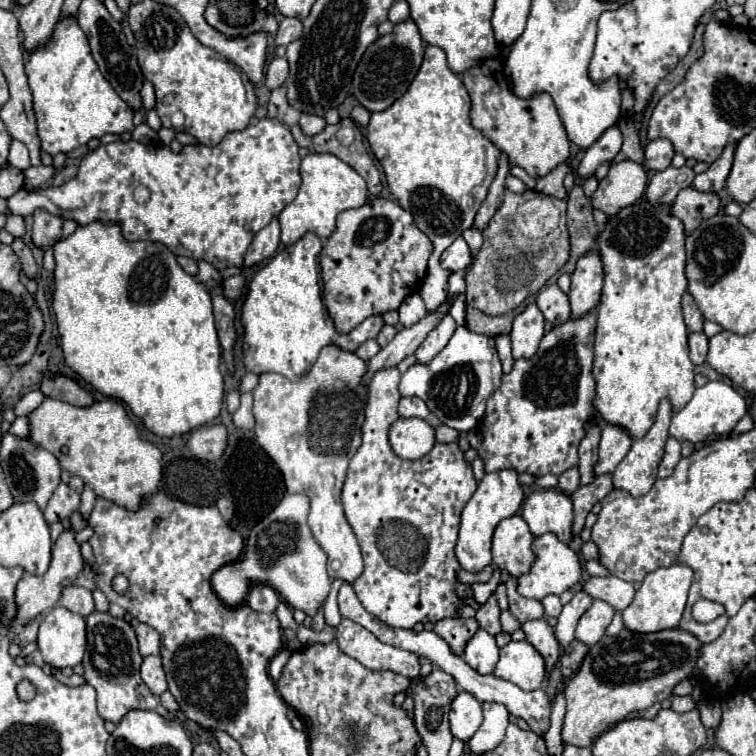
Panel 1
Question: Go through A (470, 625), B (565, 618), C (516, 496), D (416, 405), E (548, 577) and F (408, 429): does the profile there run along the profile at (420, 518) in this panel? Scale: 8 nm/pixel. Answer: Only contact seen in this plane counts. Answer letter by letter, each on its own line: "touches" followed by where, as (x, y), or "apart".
A: touches (446, 617)
B: apart
C: touches (459, 526)
D: touches (397, 406)
E: apart
F: touches (394, 452)

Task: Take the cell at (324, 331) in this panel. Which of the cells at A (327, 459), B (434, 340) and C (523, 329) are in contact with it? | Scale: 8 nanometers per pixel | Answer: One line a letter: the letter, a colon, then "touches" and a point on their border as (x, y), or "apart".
A: touches (312, 363)
B: apart
C: apart

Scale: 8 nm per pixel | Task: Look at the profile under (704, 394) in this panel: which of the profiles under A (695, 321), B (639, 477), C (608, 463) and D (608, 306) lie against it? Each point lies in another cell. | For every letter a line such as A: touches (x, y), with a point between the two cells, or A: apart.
A: apart
B: touches (669, 425)
C: apart
D: touches (686, 403)

